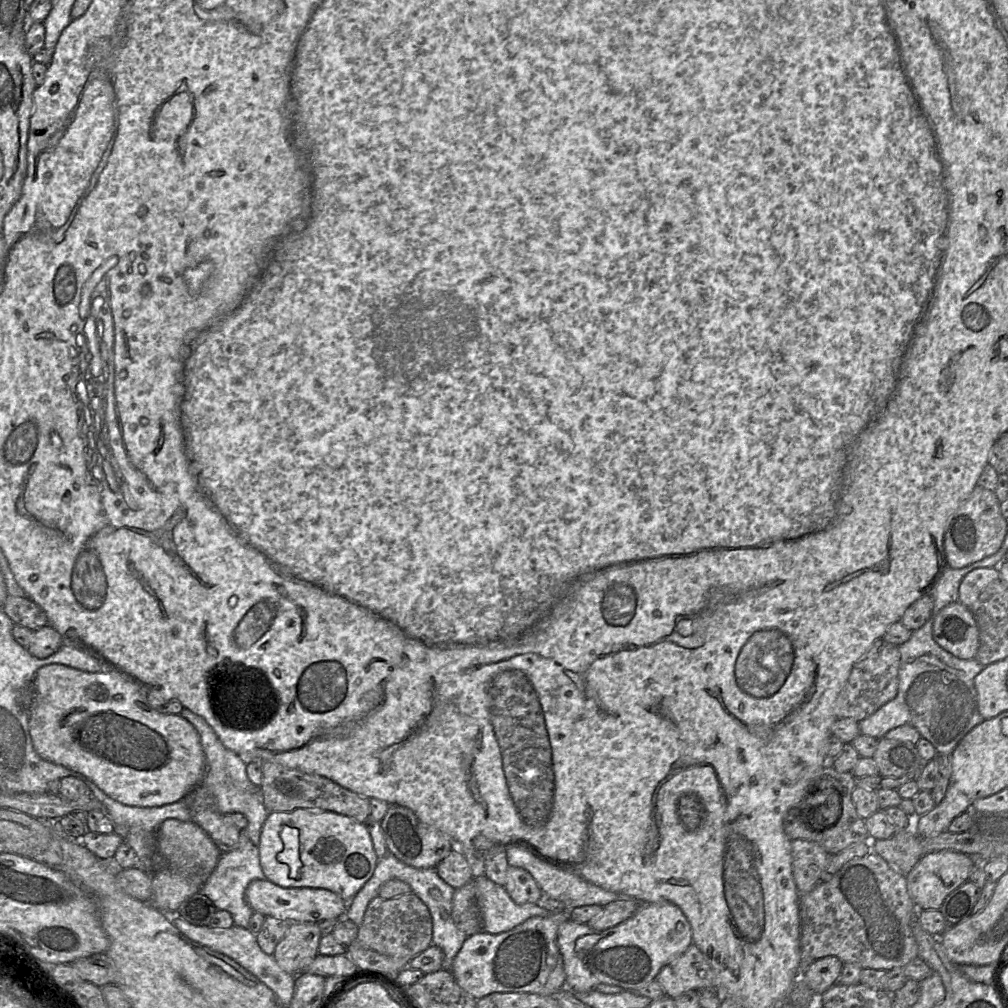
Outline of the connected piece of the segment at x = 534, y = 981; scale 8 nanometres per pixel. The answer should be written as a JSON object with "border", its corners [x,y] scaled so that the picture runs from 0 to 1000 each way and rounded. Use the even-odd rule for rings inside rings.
{"border":[[[539,891],[538,898],[544,903],[543,909],[530,909],[513,918],[505,924],[486,927],[476,924],[465,929],[451,948],[447,965],[454,977],[472,992],[491,984],[530,985],[540,988],[550,988],[562,980],[562,967],[559,949],[553,938],[554,920],[565,911],[564,901],[548,892]]]}

